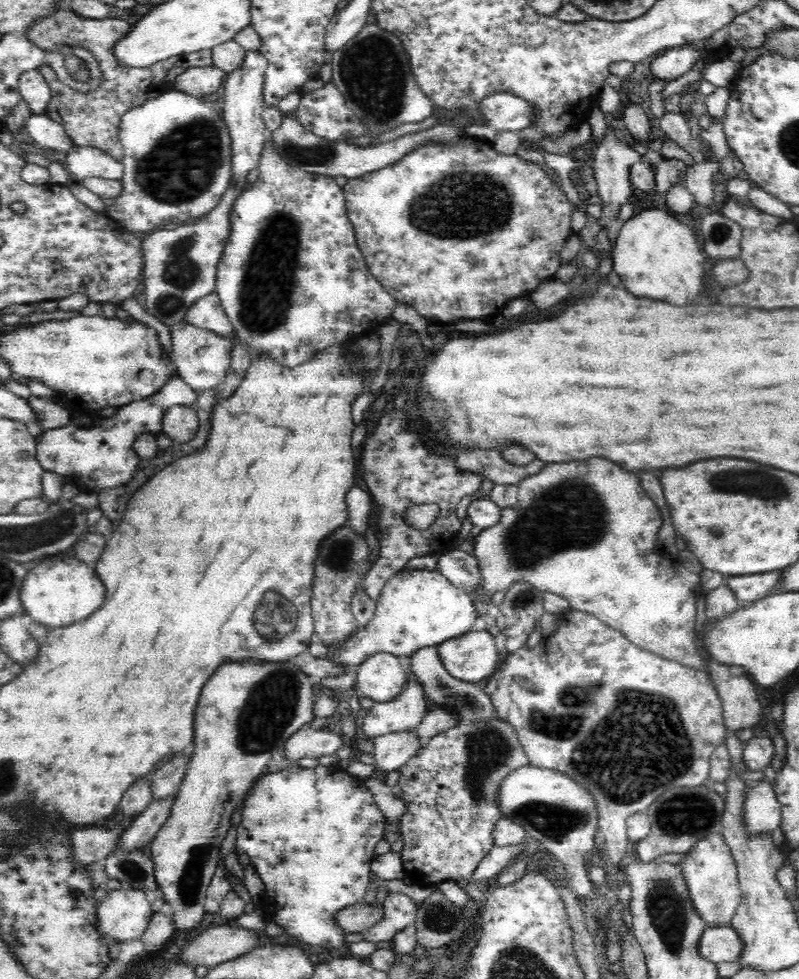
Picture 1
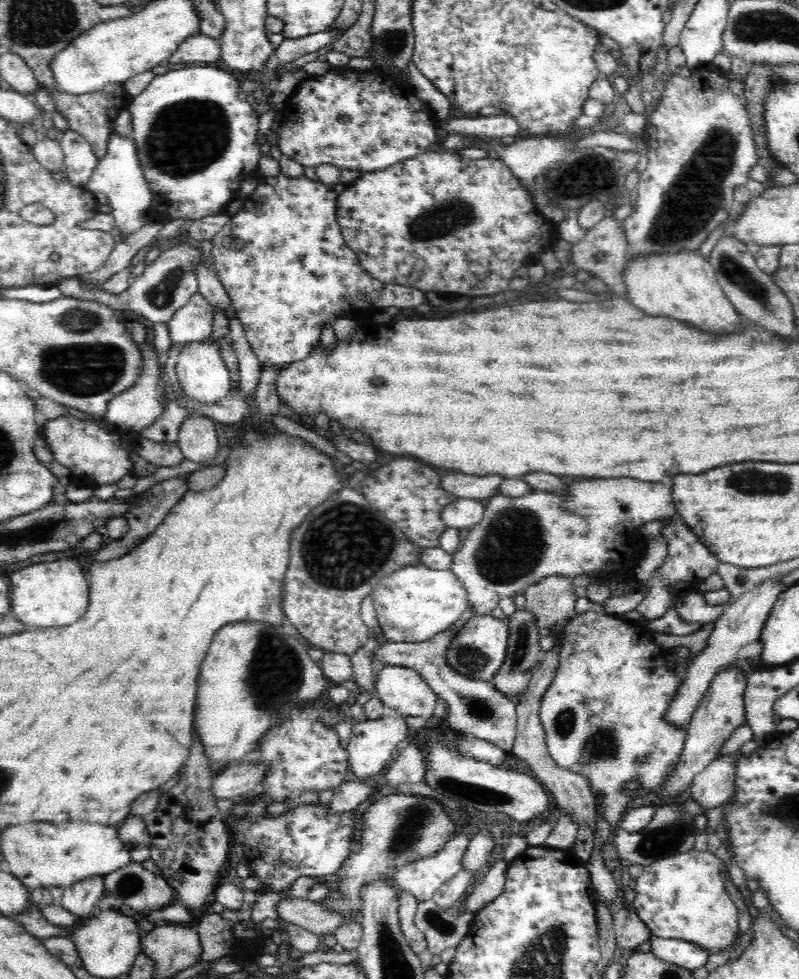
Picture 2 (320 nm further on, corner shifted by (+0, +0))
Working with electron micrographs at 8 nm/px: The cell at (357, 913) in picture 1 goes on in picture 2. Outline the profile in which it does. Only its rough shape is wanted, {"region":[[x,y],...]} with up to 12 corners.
{"region":[[300,898],[278,902],[280,922],[317,935],[345,923],[328,907]]}

